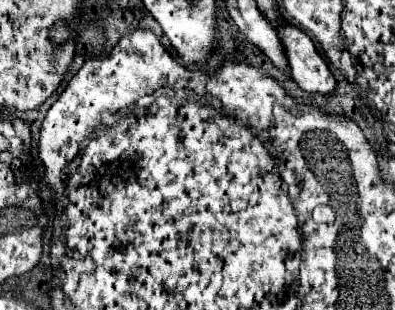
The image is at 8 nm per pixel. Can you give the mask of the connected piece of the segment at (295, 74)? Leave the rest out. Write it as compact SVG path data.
M284 21L274 25L284 45L284 53L290 67L290 77L296 85L308 93L332 93L336 79L328 69L328 63L316 51L312 39Z

